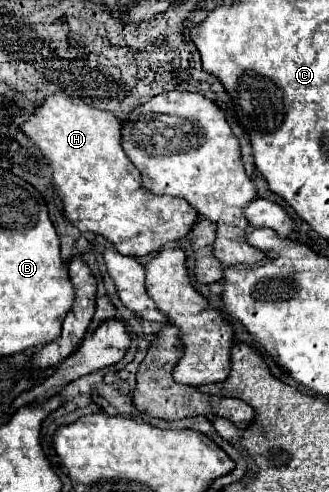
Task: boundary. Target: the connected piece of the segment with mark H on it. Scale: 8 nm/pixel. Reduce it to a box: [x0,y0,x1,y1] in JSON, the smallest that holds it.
[21,94,197,256]

